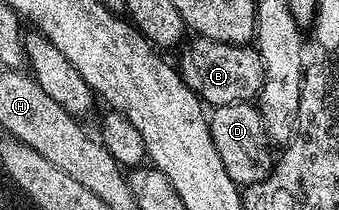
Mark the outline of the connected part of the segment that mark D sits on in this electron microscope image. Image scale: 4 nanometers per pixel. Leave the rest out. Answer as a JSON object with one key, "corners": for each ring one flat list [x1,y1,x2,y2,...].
{"corners":[[253,101,233,102,227,106,213,107,208,121,212,144,216,144,220,160,224,160,224,172,232,176,232,180,239,188,263,182,273,172,276,154,270,151,272,149,270,137,266,134,264,120]]}

